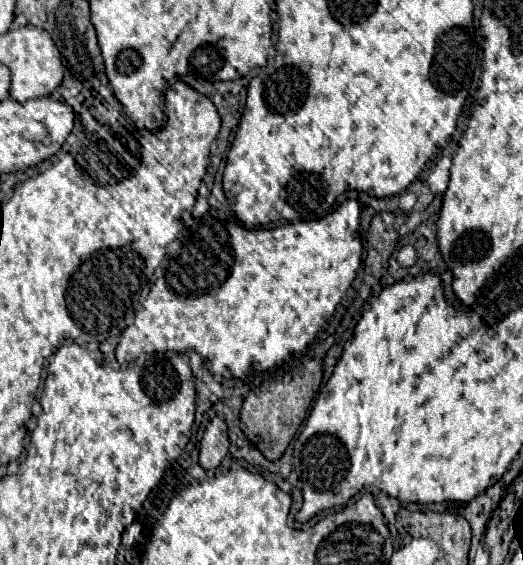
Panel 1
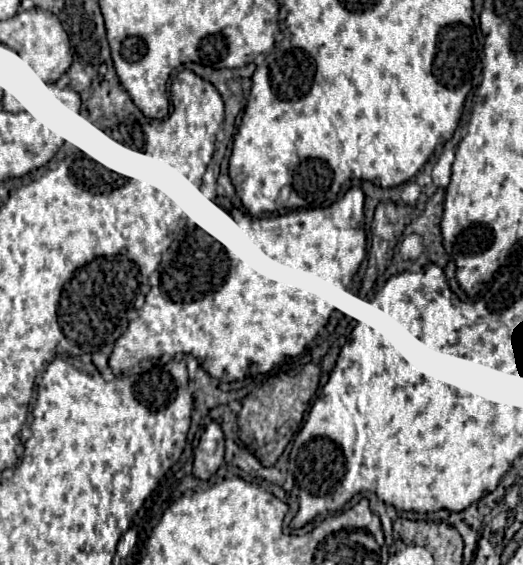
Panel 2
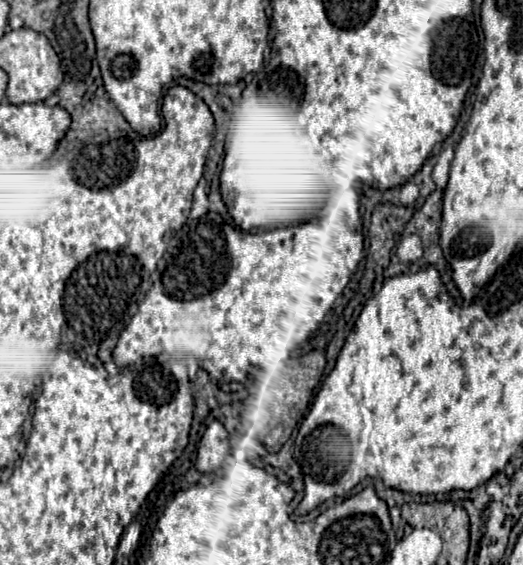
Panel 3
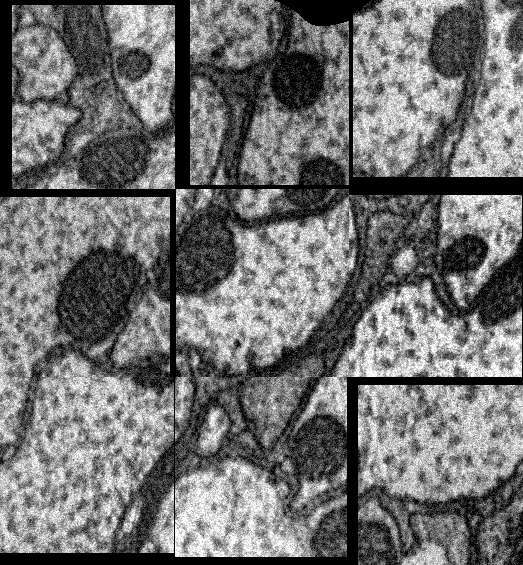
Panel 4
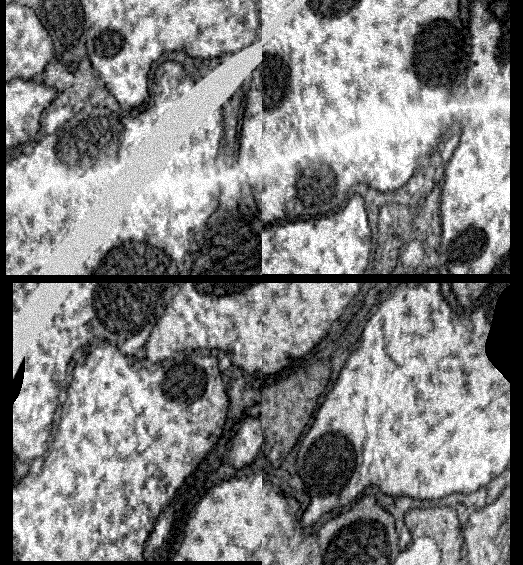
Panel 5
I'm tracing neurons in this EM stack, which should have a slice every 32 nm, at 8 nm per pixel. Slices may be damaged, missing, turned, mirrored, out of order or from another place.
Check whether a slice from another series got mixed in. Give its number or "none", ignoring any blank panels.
none

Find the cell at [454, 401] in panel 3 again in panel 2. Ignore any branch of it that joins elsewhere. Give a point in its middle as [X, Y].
[425, 414]

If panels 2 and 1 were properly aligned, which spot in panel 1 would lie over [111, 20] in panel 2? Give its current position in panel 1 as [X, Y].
[104, 33]

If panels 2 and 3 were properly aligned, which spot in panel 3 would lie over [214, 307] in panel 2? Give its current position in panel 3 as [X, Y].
[215, 308]

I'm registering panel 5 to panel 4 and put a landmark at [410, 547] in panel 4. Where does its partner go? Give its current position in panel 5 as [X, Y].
[405, 545]

